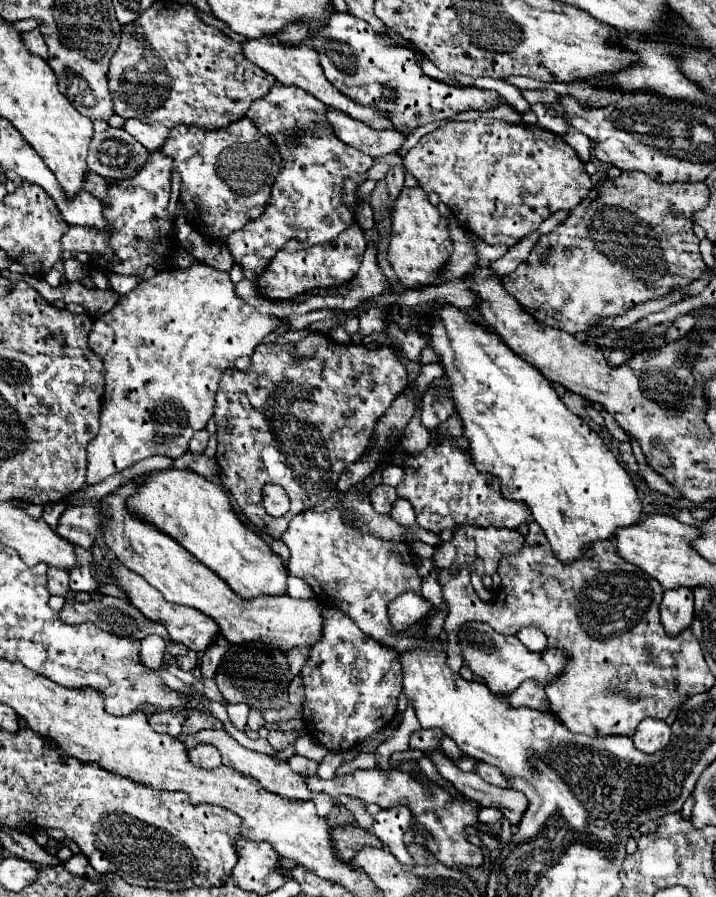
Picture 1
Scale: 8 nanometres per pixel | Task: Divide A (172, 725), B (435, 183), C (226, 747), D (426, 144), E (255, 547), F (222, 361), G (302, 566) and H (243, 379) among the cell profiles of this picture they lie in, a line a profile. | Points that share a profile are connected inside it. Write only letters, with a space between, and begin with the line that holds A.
A
B D
C
E
F
G
H

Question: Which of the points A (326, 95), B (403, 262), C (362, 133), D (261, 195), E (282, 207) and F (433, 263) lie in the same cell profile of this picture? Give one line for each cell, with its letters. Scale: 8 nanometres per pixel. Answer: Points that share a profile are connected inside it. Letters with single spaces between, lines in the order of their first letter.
A
B F
C
D
E

